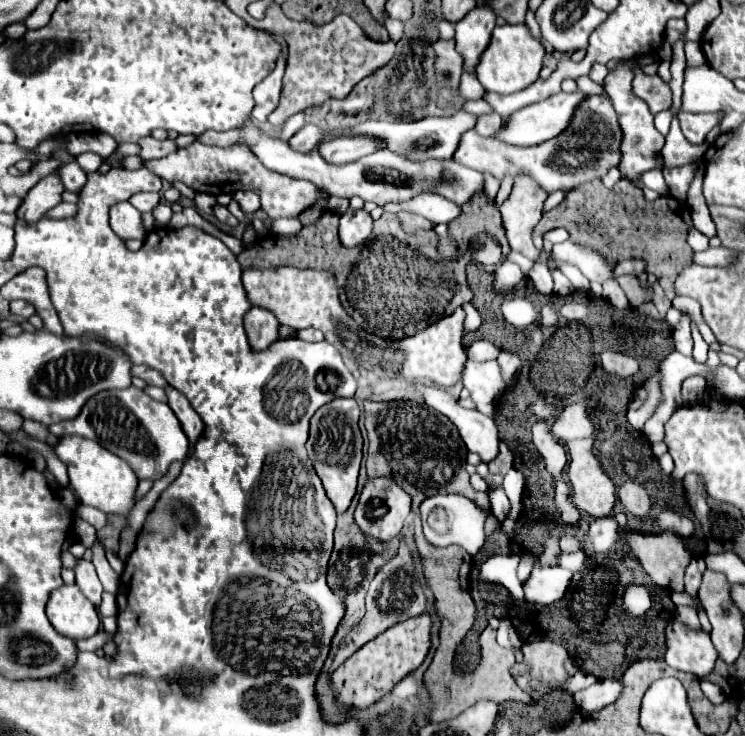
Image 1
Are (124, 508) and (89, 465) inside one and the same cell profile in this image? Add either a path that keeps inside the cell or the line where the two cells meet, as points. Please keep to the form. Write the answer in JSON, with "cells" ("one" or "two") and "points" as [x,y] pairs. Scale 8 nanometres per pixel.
{"cells":"one","points":[[124,505]]}

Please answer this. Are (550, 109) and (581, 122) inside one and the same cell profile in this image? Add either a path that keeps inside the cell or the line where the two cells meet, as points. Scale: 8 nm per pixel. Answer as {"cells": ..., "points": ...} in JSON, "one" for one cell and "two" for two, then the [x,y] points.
{"cells":"two","points":[[494,139],[518,147],[540,146],[542,143],[564,132],[565,126],[569,125],[574,111],[584,100],[585,95]]}

